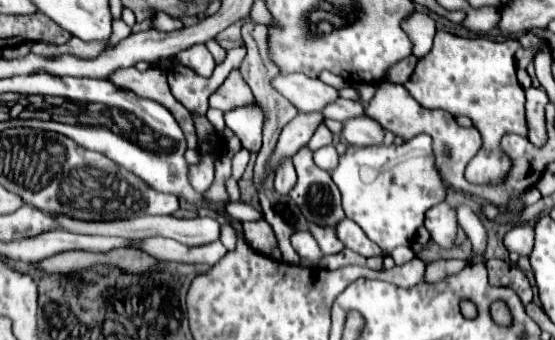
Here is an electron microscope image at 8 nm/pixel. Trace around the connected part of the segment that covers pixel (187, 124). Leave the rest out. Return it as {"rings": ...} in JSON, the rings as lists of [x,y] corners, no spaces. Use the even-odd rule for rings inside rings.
{"rings":[[[134,67],[116,69],[116,73],[112,73],[112,77],[108,77],[108,81],[112,81],[120,89],[128,89],[128,91],[136,93],[138,97],[152,99],[152,101],[164,105],[174,115],[178,125],[182,127],[188,147],[196,149],[196,129],[192,123],[190,111],[174,99],[174,95],[170,93],[168,81],[166,81],[166,73],[162,69],[148,69],[148,71],[138,71]]]}

